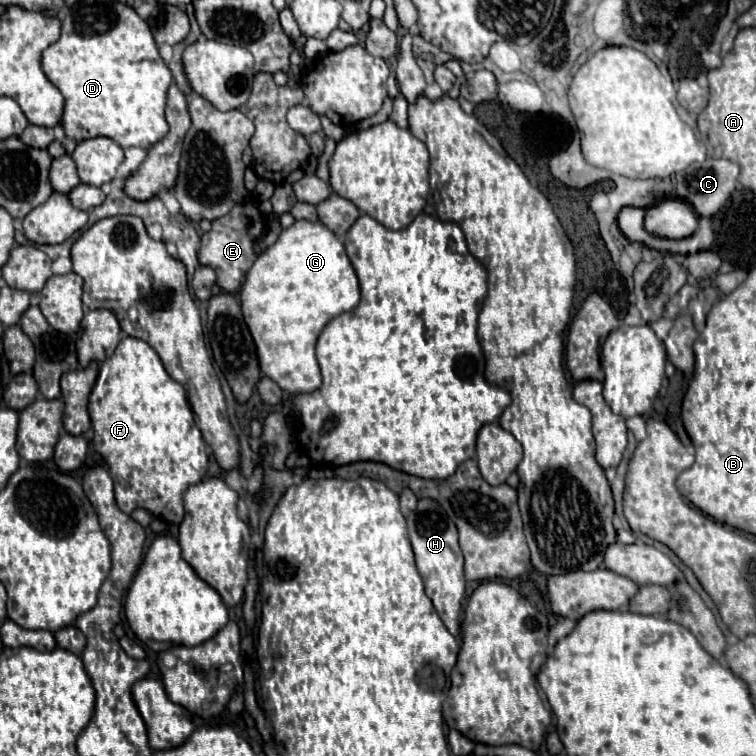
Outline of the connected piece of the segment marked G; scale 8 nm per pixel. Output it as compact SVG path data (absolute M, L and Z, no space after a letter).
M297 220L291 228L283 230L277 242L257 256L241 288L243 318L247 320L247 326L257 346L261 372L273 382L277 382L279 388L291 396L321 388L321 372L315 358L317 336L329 320L353 310L359 300L361 294L357 274L345 254L343 242L333 232L327 232L321 222L309 220Z

